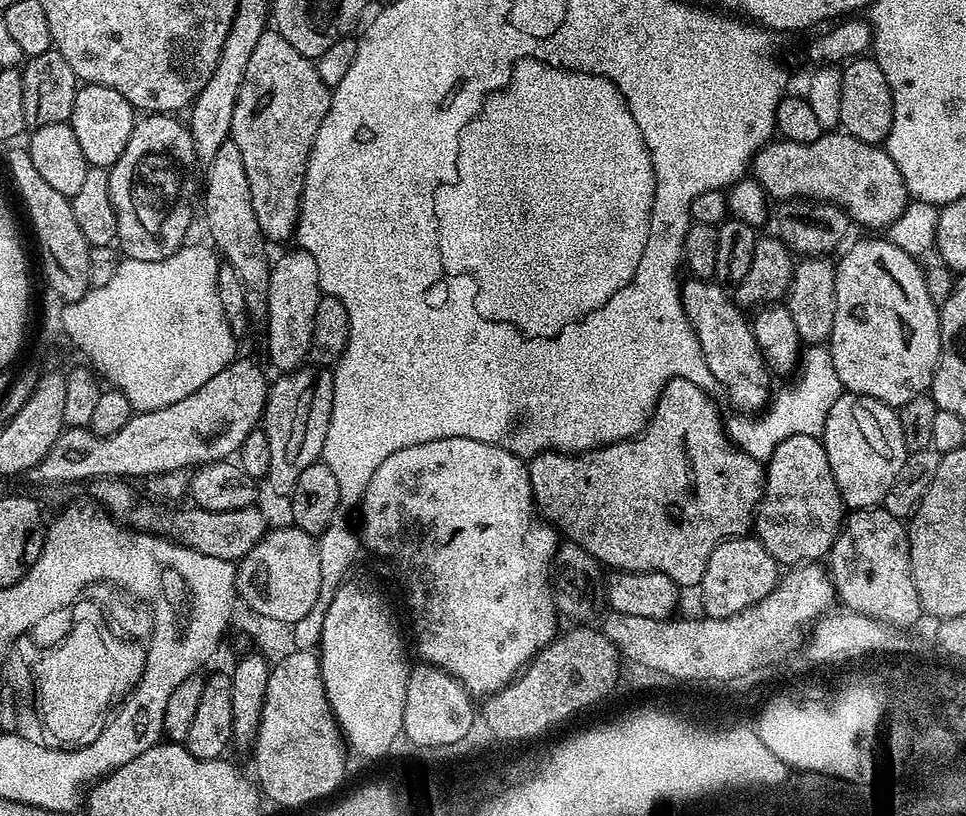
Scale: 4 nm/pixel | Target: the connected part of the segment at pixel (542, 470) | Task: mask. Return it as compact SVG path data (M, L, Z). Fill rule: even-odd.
M676 376L665 384L660 392L660 397L656 399L656 408L648 420L648 425L645 426L643 432L639 433L635 438L631 440L620 440L616 444L607 444L604 448L593 448L590 452L569 454L566 452L550 451L539 452L537 456L531 457L531 459L527 461L528 477L530 478L532 497L536 500L537 509L539 509L545 517L551 518L554 521L555 527L559 529L563 535L564 532L568 535L565 537L567 537L571 543L585 548L595 560L600 561L601 565L608 567L609 564L609 569L622 572L661 572L669 576L681 589L695 589L697 585L699 585L701 578L704 577L704 571L710 562L710 558L706 558L706 561L704 561L704 554L702 554L700 550L696 550L696 546L692 544L692 540L686 540L686 538L684 538L684 540L680 542L680 532L672 528L672 516L674 516L674 514L666 514L666 508L668 508L668 502L678 502L678 498L676 498L676 454L678 454L678 452L676 452L676 450L680 450L680 446L684 446L686 456L698 452L696 448L688 450L686 432L684 432L686 426L696 426L696 432L698 432L698 434L711 434L711 432L718 431L719 428L721 431L722 416L720 420L720 414L716 410L716 404L707 396L708 394L705 389L700 388L694 382L683 380L681 376Z

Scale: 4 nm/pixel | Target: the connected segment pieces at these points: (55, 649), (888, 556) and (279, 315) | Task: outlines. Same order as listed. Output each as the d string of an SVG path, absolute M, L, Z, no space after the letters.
M81 598L62 610L46 614L46 618L38 618L29 632L16 641L23 648L25 664L32 675L38 724L44 727L45 734L49 736L47 739L57 748L71 750L90 746L94 738L102 734L110 713L136 687L140 675L144 673L144 663L148 657L145 645L132 638L119 640L104 625L106 616L104 612L100 613L100 609L99 603Z
M882 506L857 508L847 513L830 553L832 586L845 609L872 616L901 630L922 616L918 590L912 577L907 523Z
M301 248L282 255L273 261L270 289L267 290L268 356L279 373L287 374L301 367L311 351L314 315L321 298L318 282L318 264L314 256Z

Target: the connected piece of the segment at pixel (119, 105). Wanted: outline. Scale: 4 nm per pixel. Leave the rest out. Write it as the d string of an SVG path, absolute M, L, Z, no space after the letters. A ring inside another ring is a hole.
M81 83L76 90L71 125L74 138L78 138L78 146L82 154L86 154L86 162L94 168L111 170L114 162L122 158L122 150L126 150L126 142L130 142L130 134L138 119L137 109L133 108L118 90L110 90L110 86Z

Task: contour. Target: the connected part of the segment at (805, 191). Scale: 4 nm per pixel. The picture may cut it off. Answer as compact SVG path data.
M828 130L814 142L803 144L783 138L773 139L754 157L754 176L760 181L769 197L787 202L793 198L811 198L817 202L835 204L843 208L853 221L868 228L887 229L903 214L910 203L908 187L894 162L883 147L867 144L843 130Z

